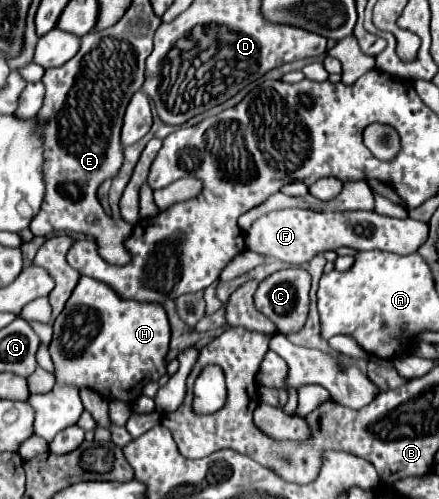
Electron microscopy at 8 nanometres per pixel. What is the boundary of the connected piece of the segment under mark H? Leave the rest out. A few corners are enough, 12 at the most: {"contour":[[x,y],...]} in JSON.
{"contour":[[82,277],[54,321],[56,381],[132,403],[166,375],[160,303]]}

